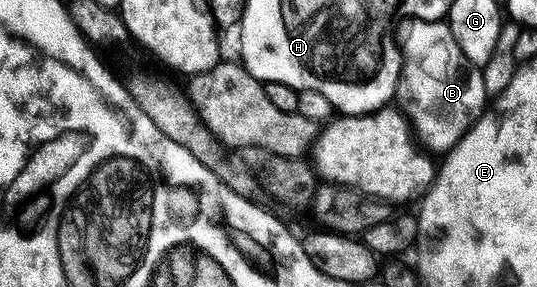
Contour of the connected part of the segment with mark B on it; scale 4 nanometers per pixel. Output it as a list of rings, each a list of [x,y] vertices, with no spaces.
[[[414,20],[409,23],[406,35],[401,35],[402,71],[398,77],[396,106],[406,115],[417,141],[427,151],[445,152],[453,148],[473,126],[476,119],[487,109],[488,95],[484,88],[484,76],[479,67],[473,66],[460,52],[460,44],[456,44],[456,36],[452,36],[449,25],[442,20]]]

